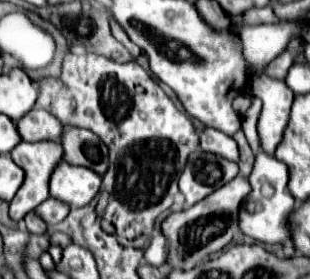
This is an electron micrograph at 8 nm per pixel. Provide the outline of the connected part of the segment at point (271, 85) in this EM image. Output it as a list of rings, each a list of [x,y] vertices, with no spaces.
[[[266,73],[252,75],[250,87],[252,87],[252,93],[260,97],[264,103],[258,119],[258,135],[260,135],[262,151],[272,155],[290,123],[294,93],[286,87],[282,79],[274,79]]]

